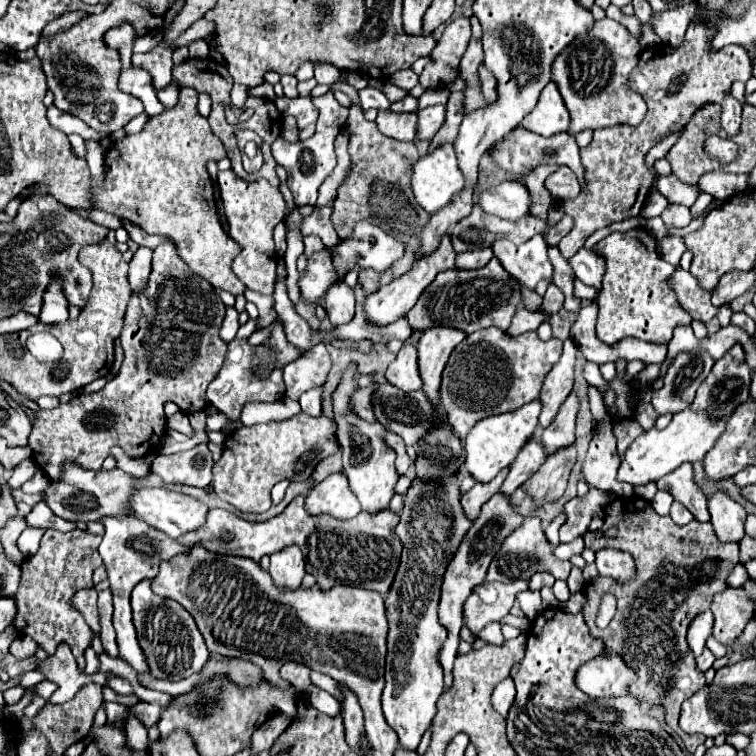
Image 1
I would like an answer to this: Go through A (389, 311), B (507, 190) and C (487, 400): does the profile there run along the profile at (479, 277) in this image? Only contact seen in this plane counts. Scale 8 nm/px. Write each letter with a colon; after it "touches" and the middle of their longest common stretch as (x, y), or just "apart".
A: touches (426, 287)
B: apart
C: touches (485, 328)

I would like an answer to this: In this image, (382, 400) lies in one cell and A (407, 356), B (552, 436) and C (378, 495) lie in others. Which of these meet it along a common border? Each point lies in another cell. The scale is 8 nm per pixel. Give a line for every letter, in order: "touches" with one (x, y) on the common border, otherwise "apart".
A: touches (401, 390)
B: apart
C: touches (381, 425)

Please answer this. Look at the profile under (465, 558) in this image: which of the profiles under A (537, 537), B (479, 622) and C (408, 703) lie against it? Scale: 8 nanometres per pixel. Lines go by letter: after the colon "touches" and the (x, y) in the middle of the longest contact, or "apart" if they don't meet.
A: touches (499, 548)
B: touches (466, 599)
C: touches (437, 606)

